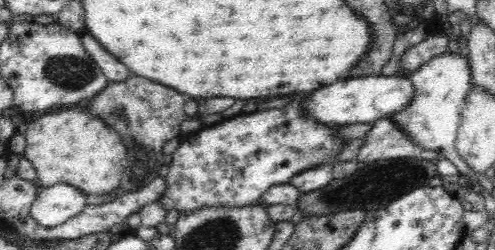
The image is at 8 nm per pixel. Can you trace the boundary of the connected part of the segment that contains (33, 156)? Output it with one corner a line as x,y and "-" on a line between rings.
63,108
43,113
27,126
25,140
24,157
36,169
35,181
41,188
65,183
77,187
87,196
103,195
121,184
125,171
130,168
127,148
117,131
85,108

